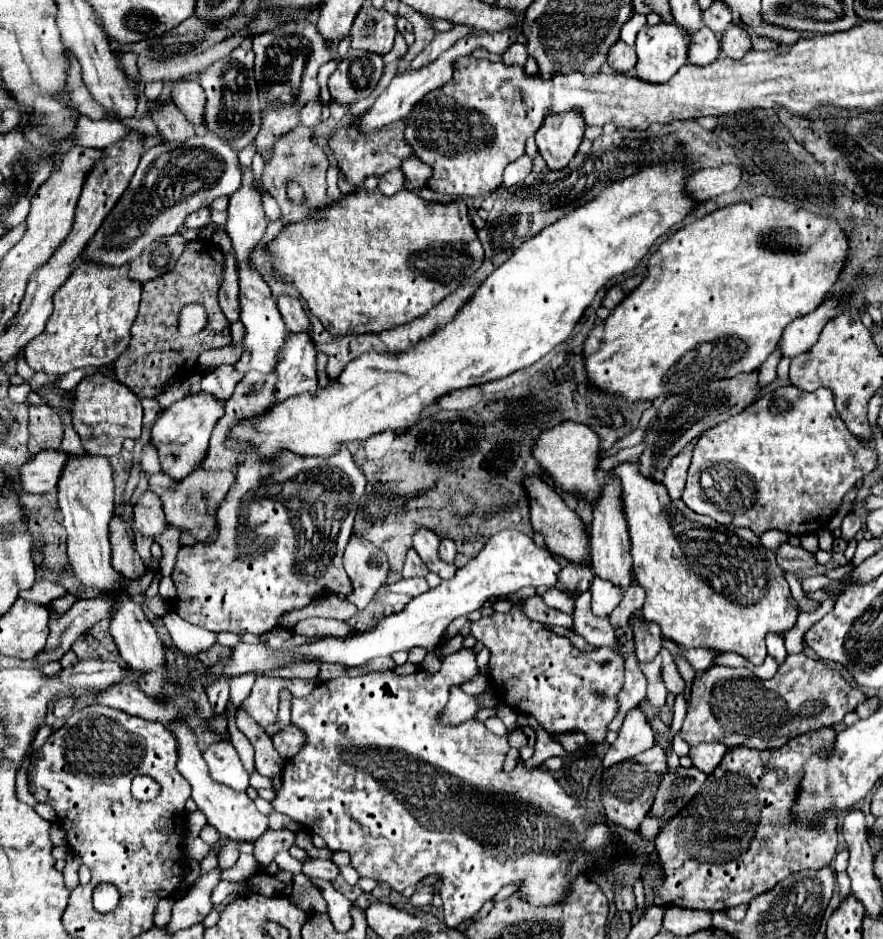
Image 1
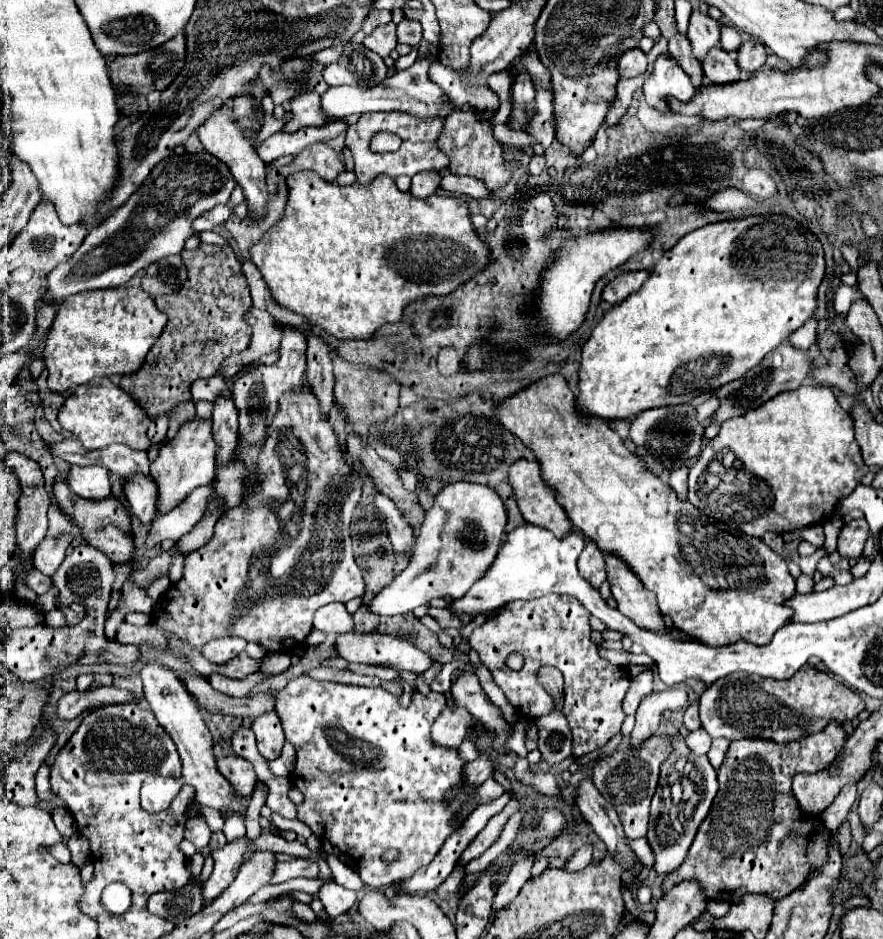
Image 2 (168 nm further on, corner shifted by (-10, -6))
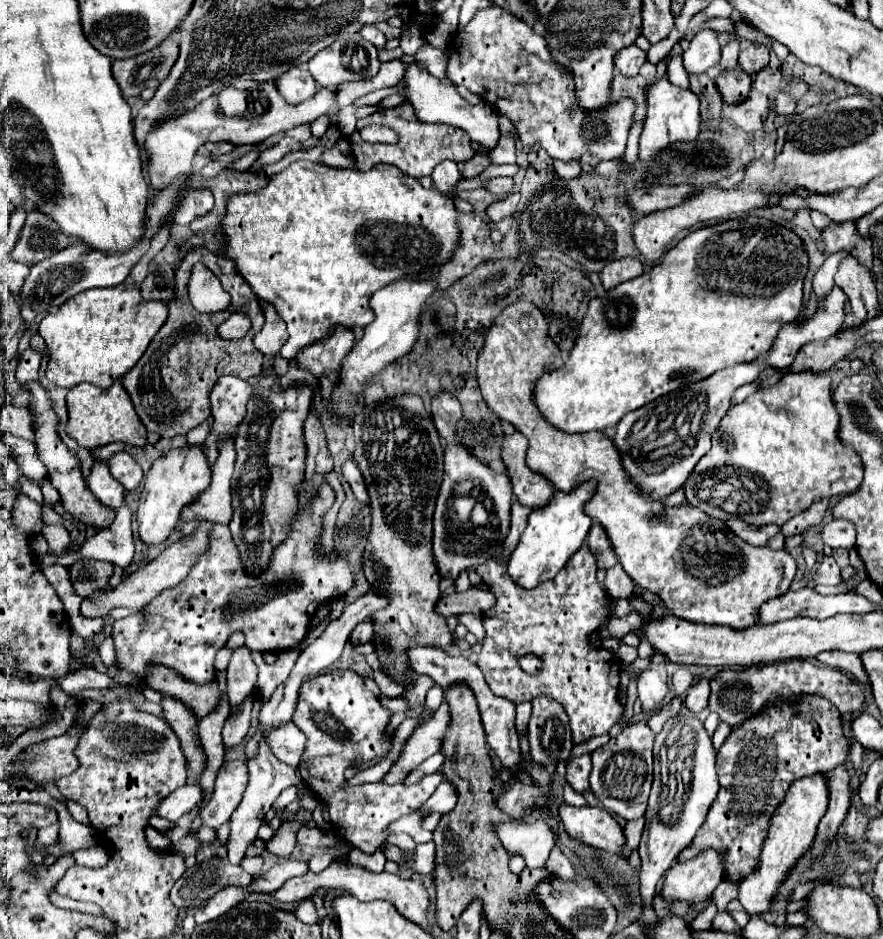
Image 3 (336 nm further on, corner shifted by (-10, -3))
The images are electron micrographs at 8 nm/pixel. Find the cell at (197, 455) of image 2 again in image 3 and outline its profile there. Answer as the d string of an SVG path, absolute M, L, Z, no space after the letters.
M184 445L178 449L170 449L160 459L156 459L144 479L144 491L138 505L138 525L140 537L146 545L156 545L168 539L174 531L180 511L194 497L198 497L212 479L212 465L208 455L204 455L204 445Z

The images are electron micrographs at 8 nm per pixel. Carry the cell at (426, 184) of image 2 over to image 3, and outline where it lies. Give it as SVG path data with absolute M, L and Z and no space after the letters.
M444 161L444 163L436 165L436 169L432 171L432 181L434 181L434 187L442 193L448 193L450 189L454 189L460 181L460 171L458 171L456 163Z

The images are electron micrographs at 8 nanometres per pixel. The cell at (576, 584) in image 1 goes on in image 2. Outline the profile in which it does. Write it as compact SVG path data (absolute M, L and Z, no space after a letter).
M590 540L578 558L580 574L596 588L606 580L606 562L600 548Z

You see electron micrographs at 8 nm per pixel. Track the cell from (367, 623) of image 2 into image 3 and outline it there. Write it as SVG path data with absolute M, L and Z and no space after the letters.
M366 621L366 623L360 623L360 625L354 627L354 631L352 631L352 635L350 635L350 643L356 647L356 645L360 645L360 643L370 641L372 637L374 637L374 625L372 625L370 621Z

